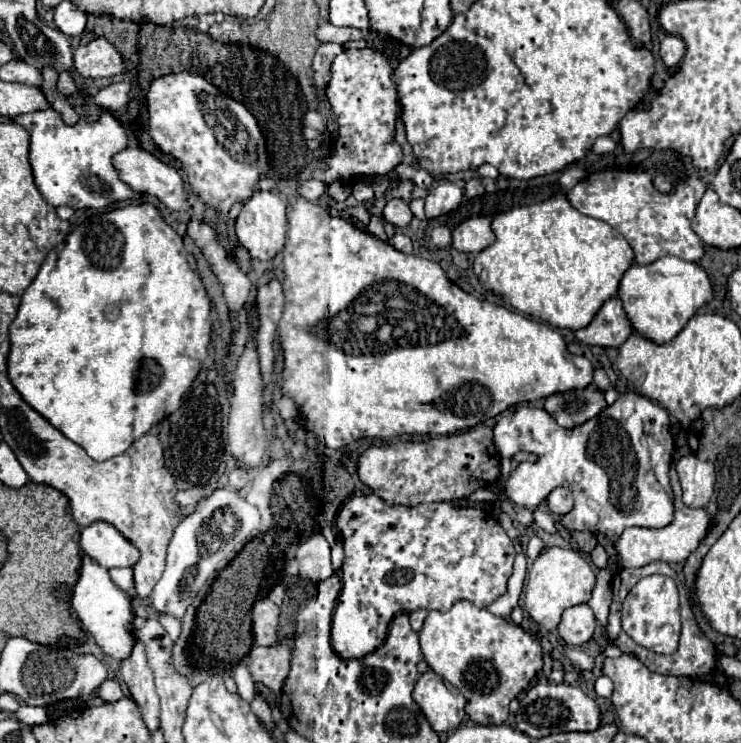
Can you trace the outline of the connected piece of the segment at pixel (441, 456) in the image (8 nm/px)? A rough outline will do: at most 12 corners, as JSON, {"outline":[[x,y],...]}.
{"outline":[[493,429],[371,445],[387,505],[463,499],[501,477]]}

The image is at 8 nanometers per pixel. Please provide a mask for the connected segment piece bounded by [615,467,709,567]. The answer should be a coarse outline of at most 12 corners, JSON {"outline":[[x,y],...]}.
{"outline":[[671,467],[675,519],[629,527],[615,541],[623,567],[681,563],[707,535],[705,509],[681,501]]}

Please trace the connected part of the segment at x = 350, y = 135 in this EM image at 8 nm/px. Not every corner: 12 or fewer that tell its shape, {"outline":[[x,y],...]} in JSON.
{"outline":[[347,49],[325,87],[339,123],[311,179],[385,175],[401,161],[383,53]]}

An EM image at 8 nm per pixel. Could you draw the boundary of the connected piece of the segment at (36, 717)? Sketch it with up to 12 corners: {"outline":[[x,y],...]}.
{"outline":[[23,705],[15,717],[29,727],[49,721],[46,708]]}

